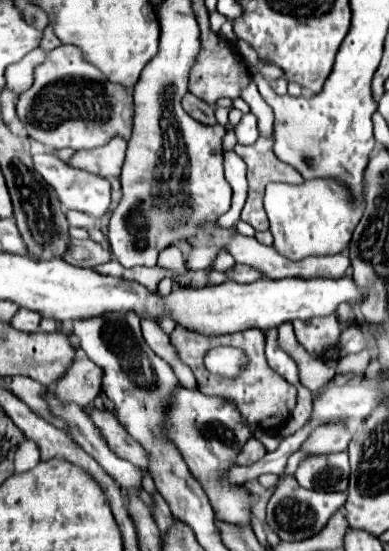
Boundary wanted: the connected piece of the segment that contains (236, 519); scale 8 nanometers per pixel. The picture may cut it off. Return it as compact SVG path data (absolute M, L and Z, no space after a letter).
M181 387L175 393L167 415L167 437L175 441L191 473L209 495L215 517L231 525L251 527L251 515L253 515L251 491L245 485L235 485L227 479L227 471L235 467L239 451L251 437L251 431L247 423L241 419L237 407L221 397L209 397L203 395L201 391L189 391Z

